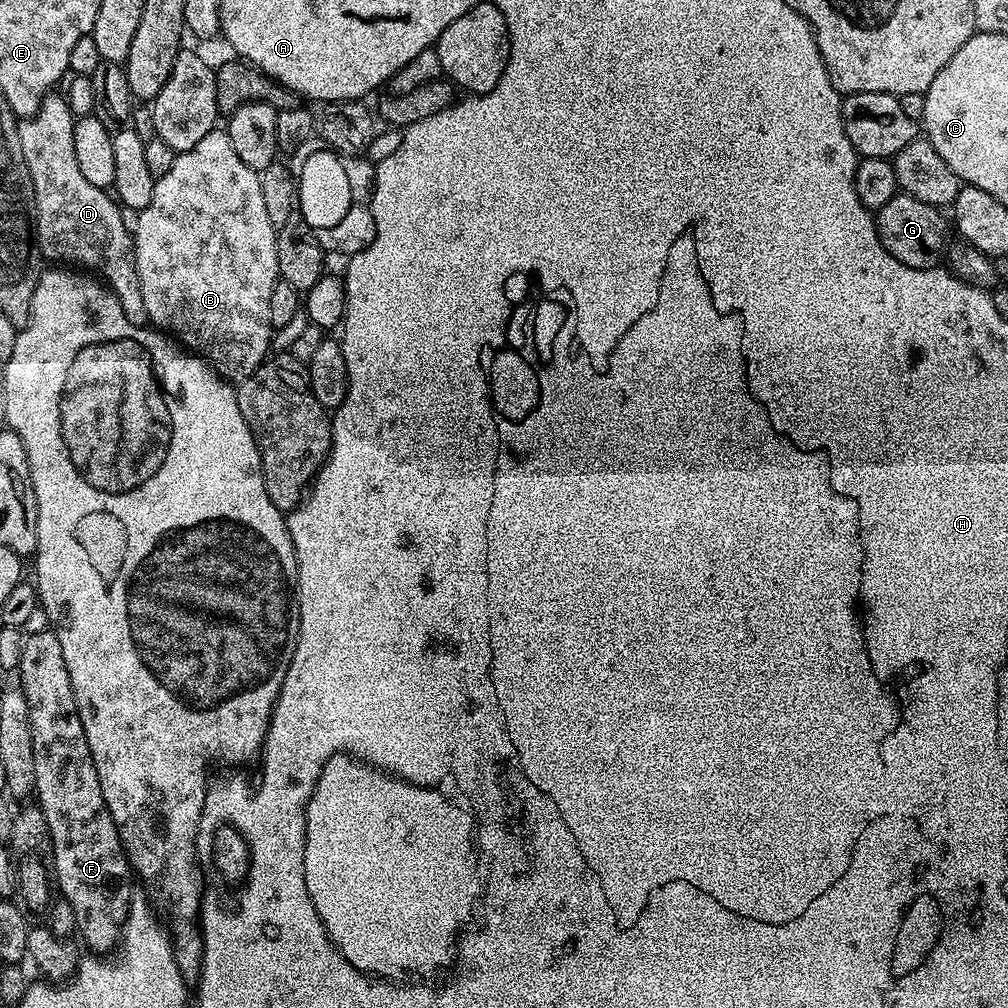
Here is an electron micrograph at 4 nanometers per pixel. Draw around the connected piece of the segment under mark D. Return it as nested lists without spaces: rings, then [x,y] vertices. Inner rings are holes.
[[[49,94],[42,106],[31,118],[21,119],[18,123],[18,142],[22,142],[22,158],[30,170],[32,188],[36,191],[34,209],[34,240],[38,252],[45,261],[55,262],[60,266],[71,266],[99,278],[122,302],[126,318],[133,322],[145,319],[142,302],[142,286],[138,282],[136,269],[136,246],[134,236],[125,229],[120,213],[121,205],[105,189],[90,186],[82,175],[78,158],[74,155],[74,126],[76,117],[72,115],[67,99],[63,95]]]

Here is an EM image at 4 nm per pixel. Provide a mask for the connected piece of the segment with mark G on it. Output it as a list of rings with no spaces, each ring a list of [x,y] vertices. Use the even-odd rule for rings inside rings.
[[[898,194],[886,202],[886,206],[875,209],[874,219],[878,238],[886,250],[898,262],[911,268],[935,268],[945,259],[950,247],[948,240],[948,220],[945,213],[933,204],[918,202],[918,198]]]

